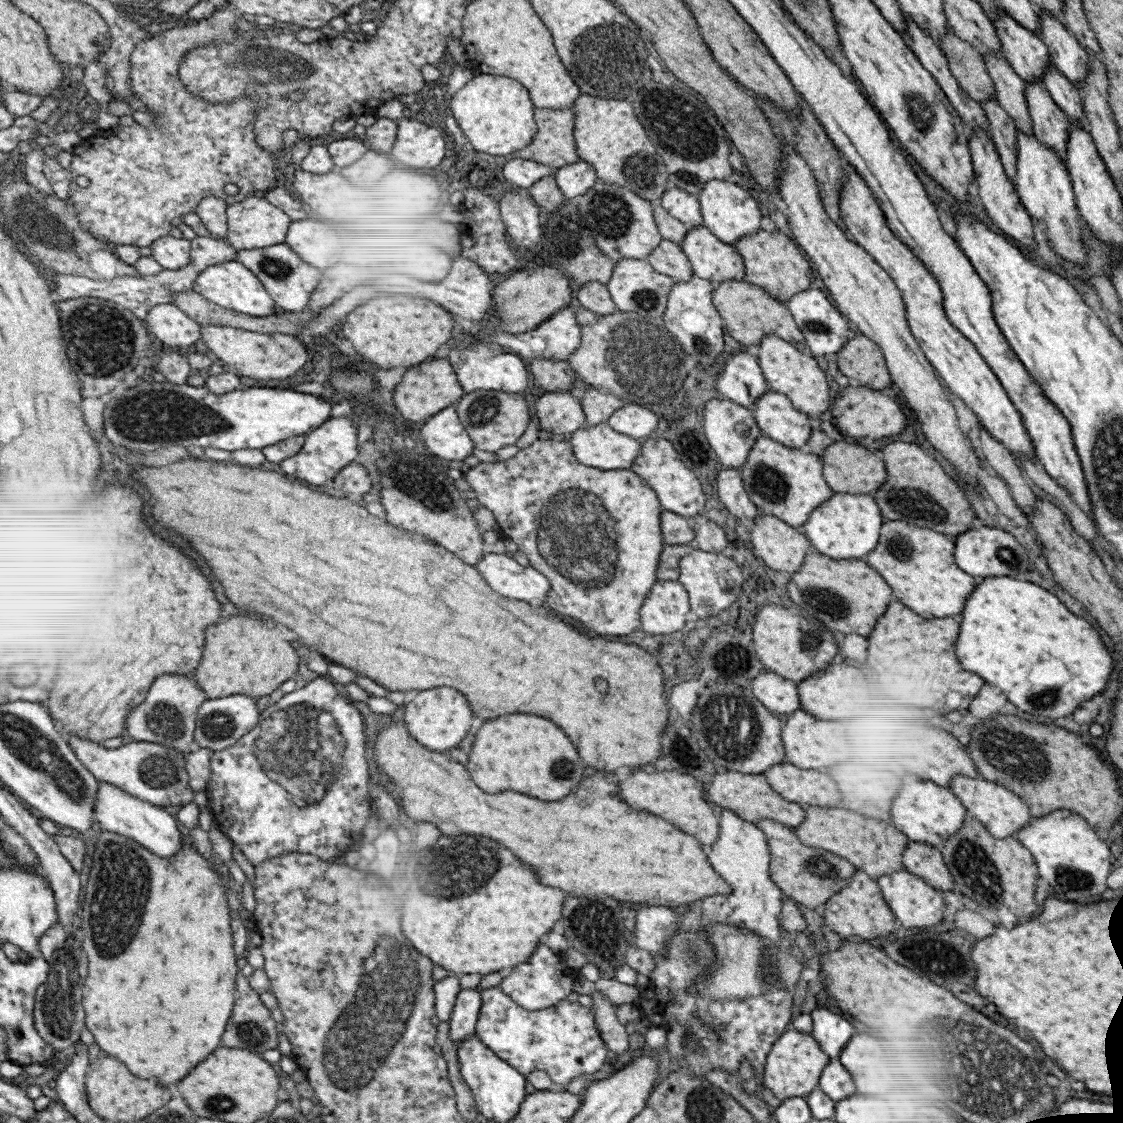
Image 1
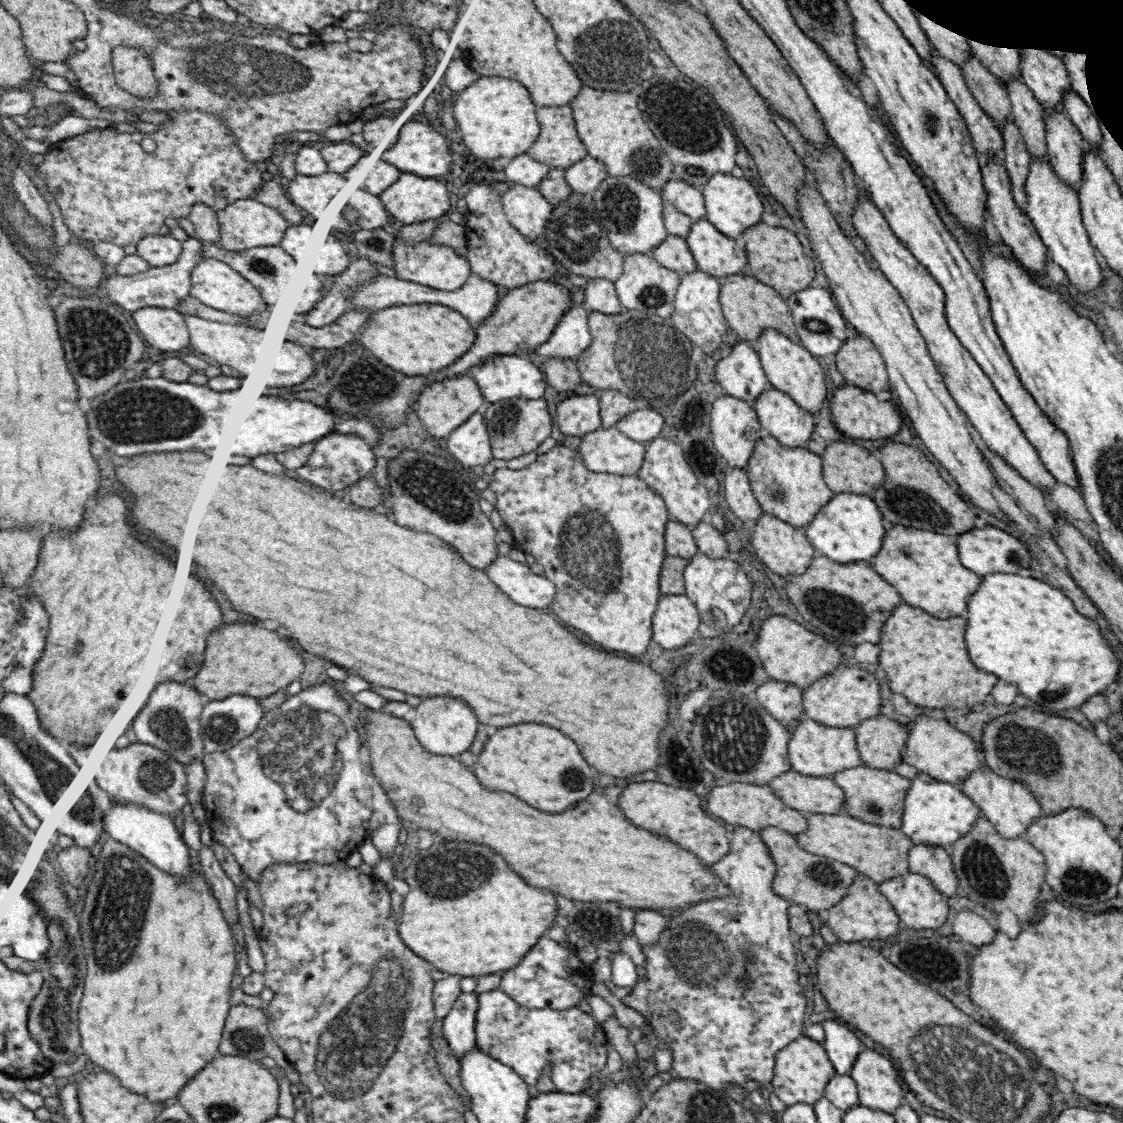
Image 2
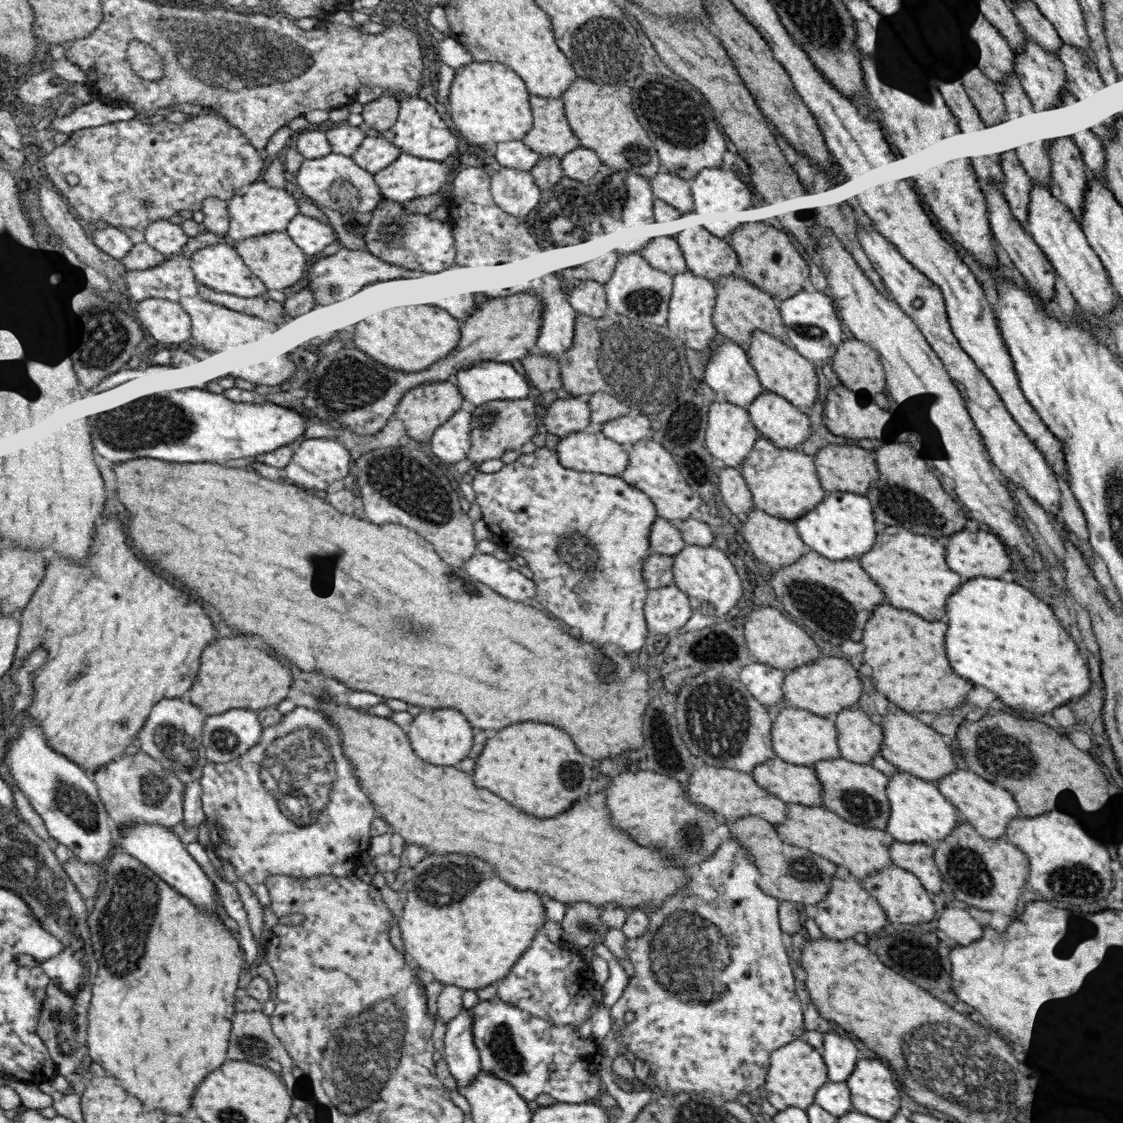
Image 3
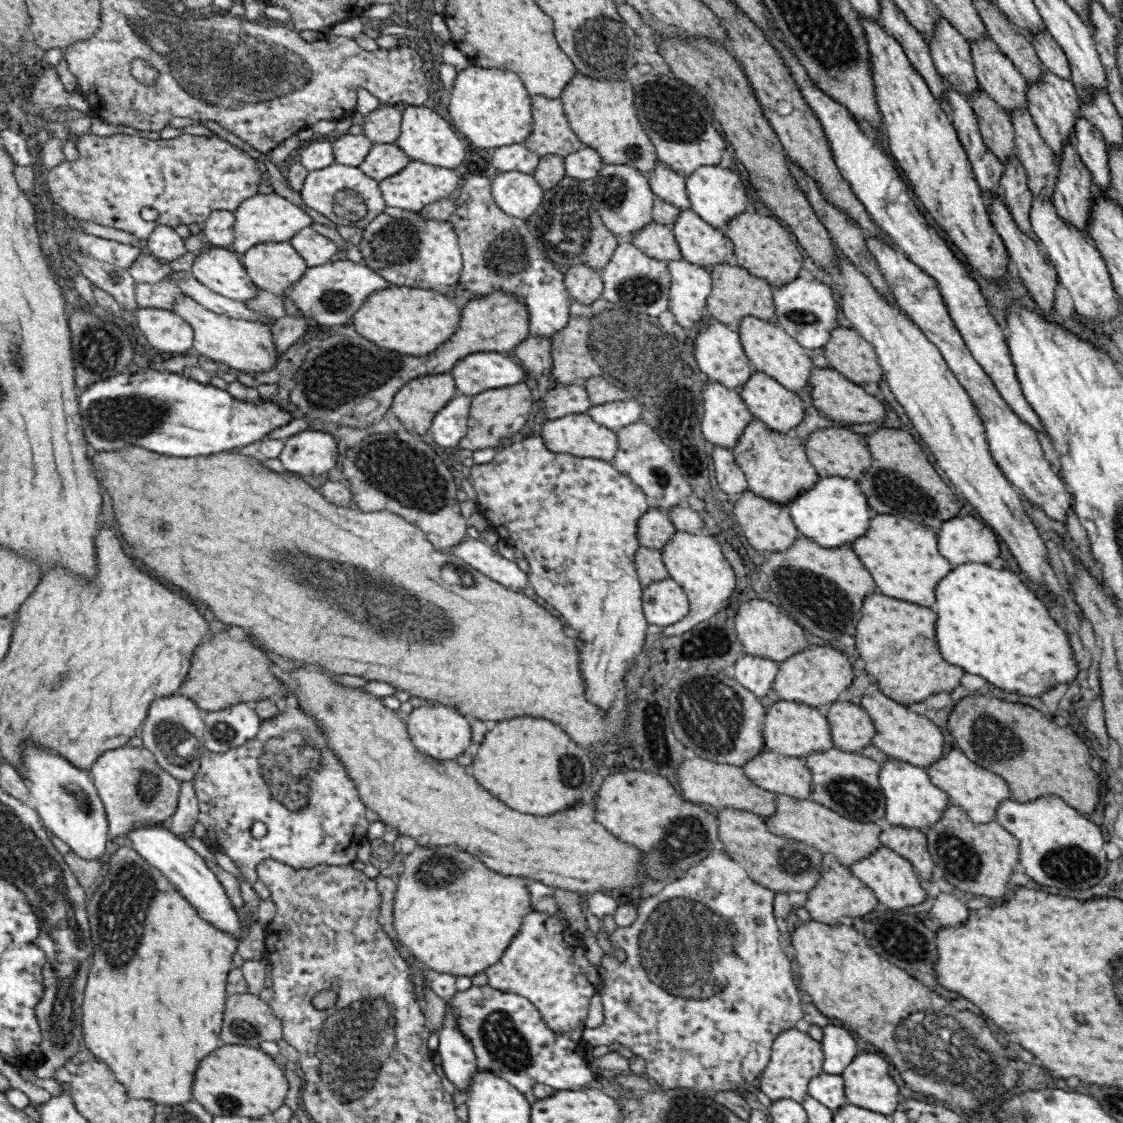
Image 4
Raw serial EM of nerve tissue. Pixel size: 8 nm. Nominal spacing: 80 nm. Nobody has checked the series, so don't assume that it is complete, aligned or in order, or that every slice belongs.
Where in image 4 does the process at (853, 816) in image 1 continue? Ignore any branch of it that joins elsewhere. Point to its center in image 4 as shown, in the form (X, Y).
(803, 821)

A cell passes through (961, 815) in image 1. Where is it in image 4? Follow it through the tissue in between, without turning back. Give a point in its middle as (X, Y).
(911, 801)

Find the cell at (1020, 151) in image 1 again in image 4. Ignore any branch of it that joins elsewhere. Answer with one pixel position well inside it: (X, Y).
(1078, 265)

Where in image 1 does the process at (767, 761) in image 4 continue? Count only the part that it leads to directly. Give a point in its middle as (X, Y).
(812, 788)

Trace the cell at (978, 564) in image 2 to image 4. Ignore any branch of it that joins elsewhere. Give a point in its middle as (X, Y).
(962, 539)

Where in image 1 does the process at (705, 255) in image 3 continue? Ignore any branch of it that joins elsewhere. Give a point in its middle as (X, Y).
(709, 259)

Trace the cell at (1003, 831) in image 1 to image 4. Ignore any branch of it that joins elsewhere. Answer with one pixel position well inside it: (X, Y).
(978, 792)

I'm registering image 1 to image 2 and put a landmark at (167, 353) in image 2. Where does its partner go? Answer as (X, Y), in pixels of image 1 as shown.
(173, 353)

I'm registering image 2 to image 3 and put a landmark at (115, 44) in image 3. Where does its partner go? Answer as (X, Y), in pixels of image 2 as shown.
(99, 56)

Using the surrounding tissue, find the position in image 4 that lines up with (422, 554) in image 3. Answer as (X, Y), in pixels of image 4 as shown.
(419, 543)

